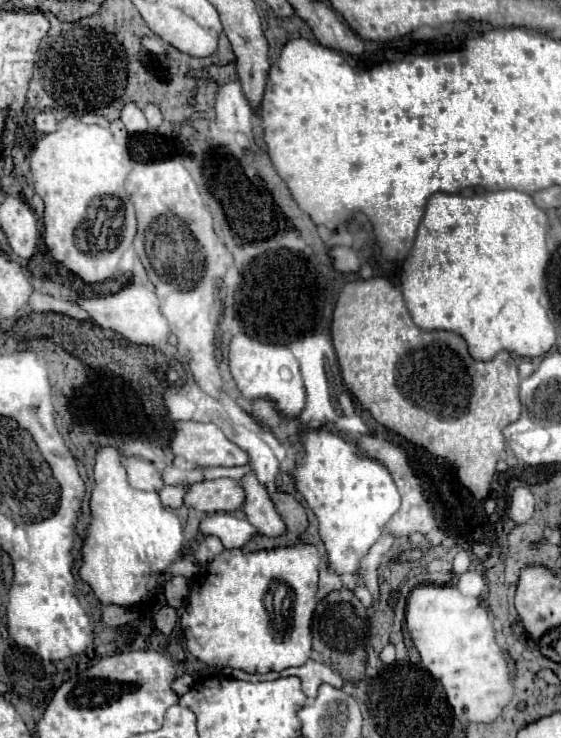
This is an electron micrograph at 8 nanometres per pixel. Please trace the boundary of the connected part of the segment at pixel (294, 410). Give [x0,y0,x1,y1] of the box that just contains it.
[228,333,306,417]

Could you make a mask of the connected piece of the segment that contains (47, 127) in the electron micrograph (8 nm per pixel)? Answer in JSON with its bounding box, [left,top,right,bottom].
[34,111,56,133]

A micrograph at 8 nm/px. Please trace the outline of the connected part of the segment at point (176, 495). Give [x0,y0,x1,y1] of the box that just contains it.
[160,487,186,509]

